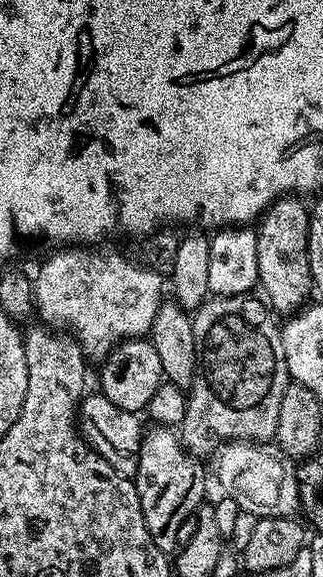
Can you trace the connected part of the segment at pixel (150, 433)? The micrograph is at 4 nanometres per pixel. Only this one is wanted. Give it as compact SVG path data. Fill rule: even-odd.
M154 425L145 430L139 448L138 472L132 480L138 488L140 507L148 535L160 551L170 555L179 548L183 536L182 524L191 520L192 514L203 504L206 485L202 482L203 462L190 456L182 445L182 438L173 428ZM179 536L179 537L178 537Z

